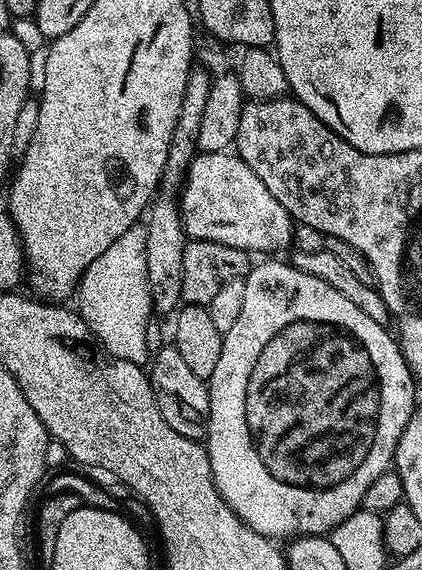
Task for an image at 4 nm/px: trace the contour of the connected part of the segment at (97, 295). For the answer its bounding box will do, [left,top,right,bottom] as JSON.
[77,224,153,365]

